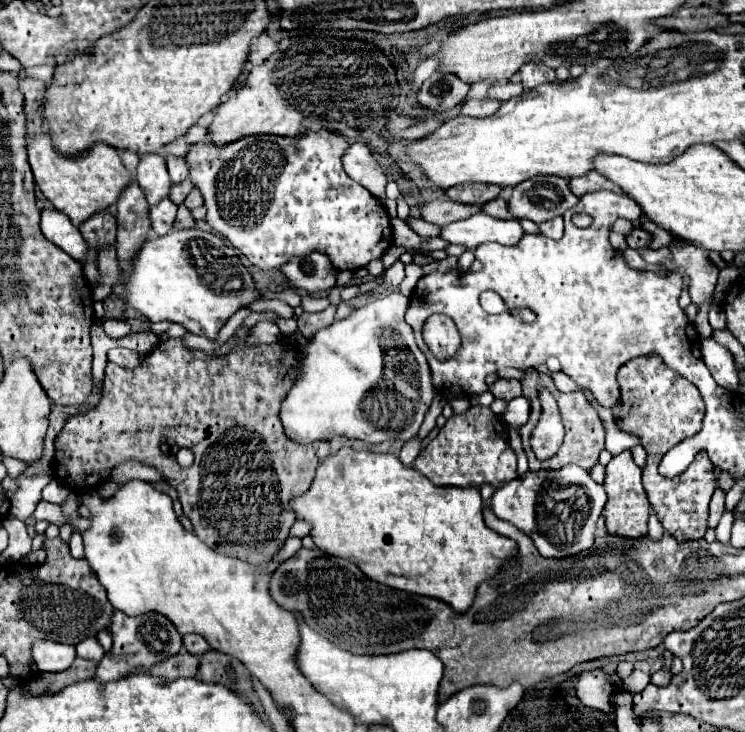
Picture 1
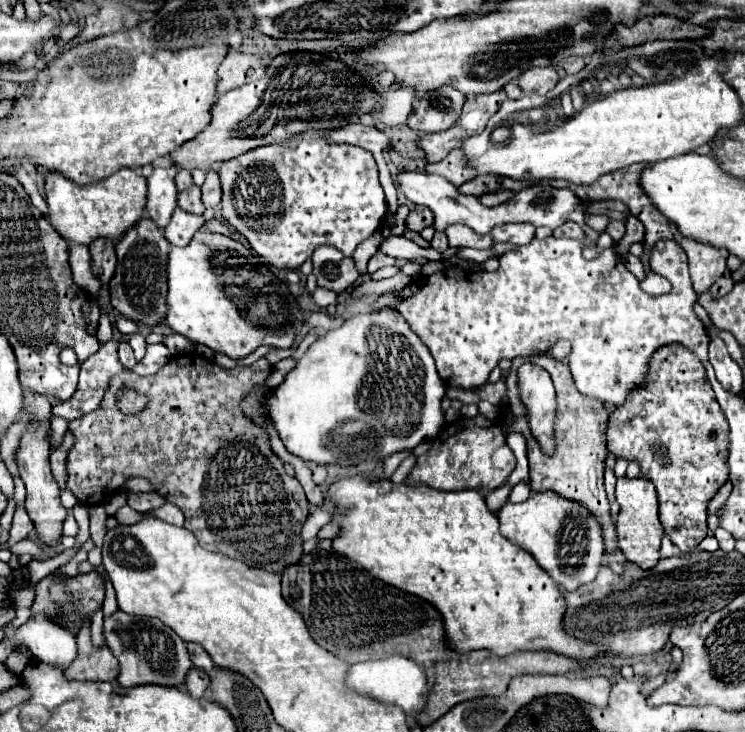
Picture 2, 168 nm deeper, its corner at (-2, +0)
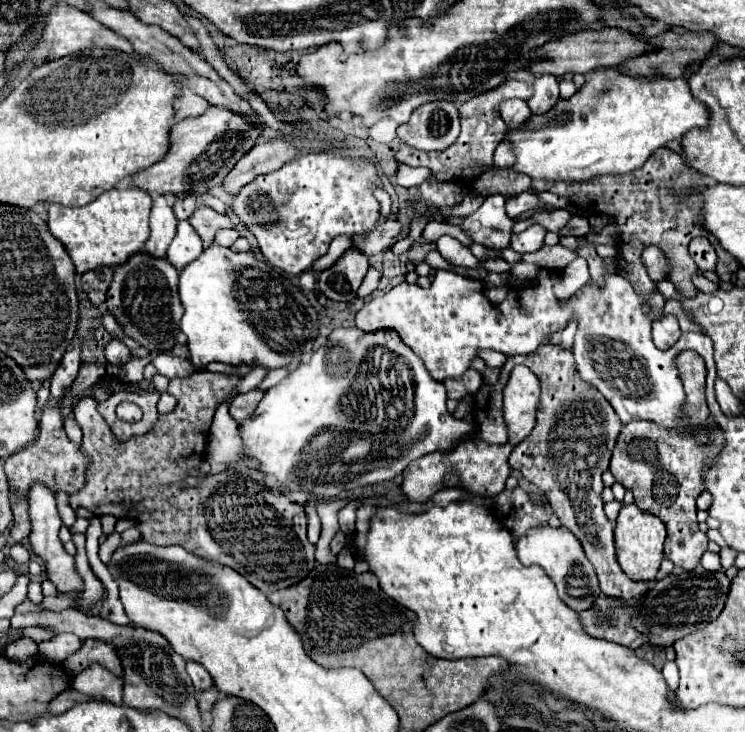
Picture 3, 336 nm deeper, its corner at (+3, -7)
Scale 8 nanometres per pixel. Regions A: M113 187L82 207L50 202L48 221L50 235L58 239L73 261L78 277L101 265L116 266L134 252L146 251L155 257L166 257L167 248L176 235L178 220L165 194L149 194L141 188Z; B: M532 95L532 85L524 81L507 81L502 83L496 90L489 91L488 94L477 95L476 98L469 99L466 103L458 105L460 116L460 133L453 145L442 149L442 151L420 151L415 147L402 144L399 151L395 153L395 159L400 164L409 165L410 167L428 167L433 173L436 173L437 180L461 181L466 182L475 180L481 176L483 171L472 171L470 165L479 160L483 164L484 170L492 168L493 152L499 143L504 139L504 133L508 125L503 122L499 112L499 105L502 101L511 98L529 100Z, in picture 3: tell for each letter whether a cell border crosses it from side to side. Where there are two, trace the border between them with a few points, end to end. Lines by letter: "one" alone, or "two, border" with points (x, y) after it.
A: two, border (153, 195), (148, 215), (149, 234), (145, 239), (144, 249)
B: one

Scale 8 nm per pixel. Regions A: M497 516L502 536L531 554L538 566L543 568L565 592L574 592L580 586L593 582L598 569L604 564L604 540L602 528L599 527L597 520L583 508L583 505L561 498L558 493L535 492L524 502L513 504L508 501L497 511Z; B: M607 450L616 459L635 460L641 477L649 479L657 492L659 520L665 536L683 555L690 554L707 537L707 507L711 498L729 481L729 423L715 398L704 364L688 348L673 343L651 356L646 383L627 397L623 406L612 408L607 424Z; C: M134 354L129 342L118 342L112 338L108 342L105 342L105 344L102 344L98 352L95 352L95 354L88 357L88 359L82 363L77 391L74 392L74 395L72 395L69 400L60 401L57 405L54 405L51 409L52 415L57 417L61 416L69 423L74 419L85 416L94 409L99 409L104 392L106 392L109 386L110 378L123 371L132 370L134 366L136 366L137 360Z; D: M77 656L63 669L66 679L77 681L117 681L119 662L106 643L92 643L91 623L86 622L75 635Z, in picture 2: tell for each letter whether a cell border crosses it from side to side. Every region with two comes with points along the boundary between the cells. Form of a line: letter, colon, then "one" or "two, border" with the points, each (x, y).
A: one
B: one
C: two, border (119, 342), (116, 353), (119, 362), (126, 369)
D: one

